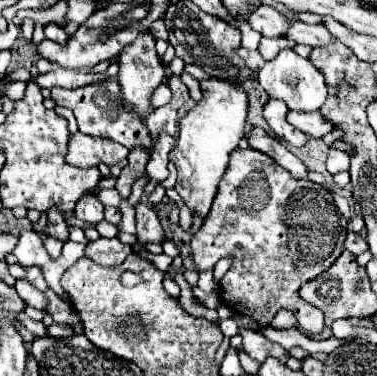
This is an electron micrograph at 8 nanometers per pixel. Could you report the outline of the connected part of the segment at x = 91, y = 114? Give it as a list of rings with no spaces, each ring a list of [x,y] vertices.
[[[102,82],[102,84],[90,84],[90,86],[82,86],[82,88],[52,88],[50,90],[52,100],[58,106],[66,106],[74,112],[76,120],[78,120],[78,128],[82,134],[88,136],[98,136],[98,138],[108,138],[114,140],[126,148],[134,148],[134,146],[150,146],[150,134],[144,126],[144,122],[134,120],[134,116],[130,116],[128,112],[124,112],[126,104],[122,104],[122,96],[120,96],[120,88],[116,82]]]

